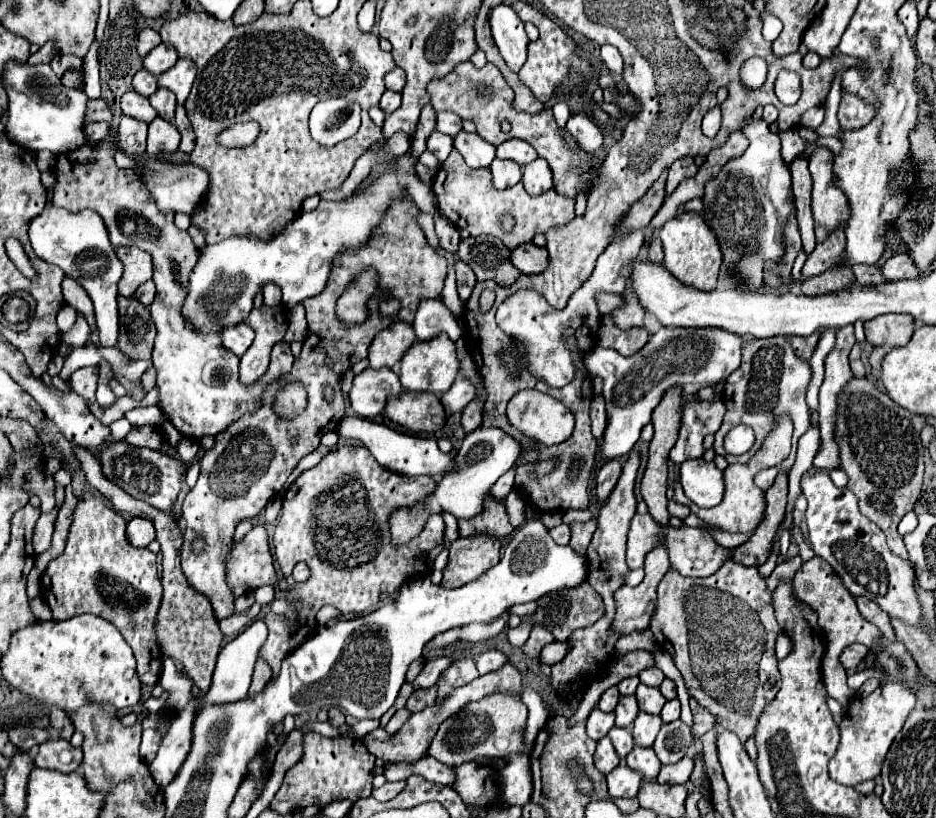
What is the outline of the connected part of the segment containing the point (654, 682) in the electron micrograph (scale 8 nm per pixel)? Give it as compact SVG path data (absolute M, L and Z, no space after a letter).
M651 667L651 669L641 671L641 673L639 673L639 679L641 679L641 683L649 685L649 687L659 687L661 683L663 683L665 675L663 675L657 667Z

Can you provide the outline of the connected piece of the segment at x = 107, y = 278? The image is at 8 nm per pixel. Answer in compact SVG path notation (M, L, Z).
M47 201L45 209L29 223L29 239L37 257L61 267L67 277L75 279L87 291L87 295L95 305L99 343L103 347L115 347L119 337L117 283L123 275L123 267L121 261L115 257L115 249L109 243L101 215L91 209L71 213Z

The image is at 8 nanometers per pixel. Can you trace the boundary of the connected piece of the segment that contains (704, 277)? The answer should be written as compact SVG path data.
M683 211L667 221L659 239L663 243L663 267L683 285L695 287L699 291L713 291L717 287L717 277L721 269L721 249L717 247L715 235L705 227L705 221L695 211Z

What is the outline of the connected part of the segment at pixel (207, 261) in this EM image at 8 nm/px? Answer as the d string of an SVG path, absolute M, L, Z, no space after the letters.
M403 155L397 159L397 169L389 175L377 179L367 187L365 193L349 197L341 203L321 201L311 213L301 213L281 235L269 241L259 241L253 237L229 237L217 245L205 245L197 267L189 277L189 295L183 305L183 313L189 323L199 331L221 331L233 323L239 323L249 315L253 307L253 297L267 281L273 281L283 291L283 303L293 309L307 297L319 295L329 279L329 267L333 255L343 249L357 249L371 235L371 227L377 227L385 207L405 189L413 201L417 201L419 211L437 213L437 201L429 185L423 185L415 175L415 157Z

